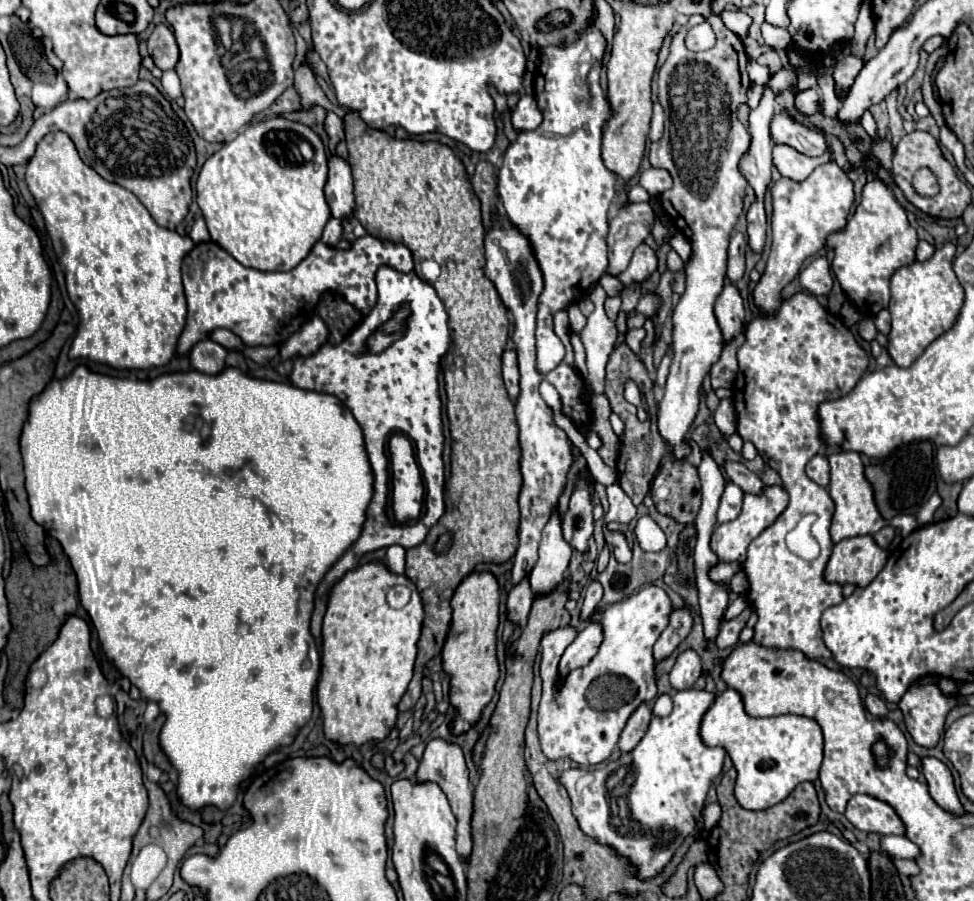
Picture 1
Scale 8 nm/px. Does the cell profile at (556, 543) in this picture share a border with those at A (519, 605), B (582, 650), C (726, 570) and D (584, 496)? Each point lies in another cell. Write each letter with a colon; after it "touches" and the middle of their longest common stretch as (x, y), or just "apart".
A: touches (530, 585)
B: apart
C: apart
D: touches (564, 537)

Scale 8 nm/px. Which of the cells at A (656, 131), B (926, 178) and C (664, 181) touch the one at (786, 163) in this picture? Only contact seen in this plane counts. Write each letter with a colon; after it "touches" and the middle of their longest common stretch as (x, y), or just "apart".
A: apart
B: apart
C: apart

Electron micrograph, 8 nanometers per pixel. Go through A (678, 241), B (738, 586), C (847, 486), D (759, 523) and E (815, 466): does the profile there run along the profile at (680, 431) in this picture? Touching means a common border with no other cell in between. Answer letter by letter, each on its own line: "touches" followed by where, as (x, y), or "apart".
A: touches (690, 246)
B: apart
C: apart
D: apart
E: apart

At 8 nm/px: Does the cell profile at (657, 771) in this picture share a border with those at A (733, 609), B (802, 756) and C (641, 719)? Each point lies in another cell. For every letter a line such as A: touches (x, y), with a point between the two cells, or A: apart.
A: apart
B: touches (700, 729)
C: touches (639, 740)

